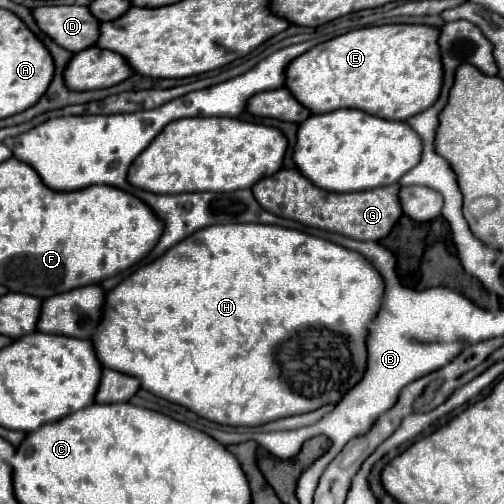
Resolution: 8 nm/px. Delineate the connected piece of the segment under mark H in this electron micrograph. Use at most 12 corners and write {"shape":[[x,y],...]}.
{"shape":[[216,224],[110,290],[104,368],[224,426],[338,404],[384,280]]}

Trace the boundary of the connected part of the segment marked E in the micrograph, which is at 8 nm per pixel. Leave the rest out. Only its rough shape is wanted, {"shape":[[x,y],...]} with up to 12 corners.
{"shape":[[440,28],[352,30],[292,60],[314,114],[408,120],[440,96]]}

